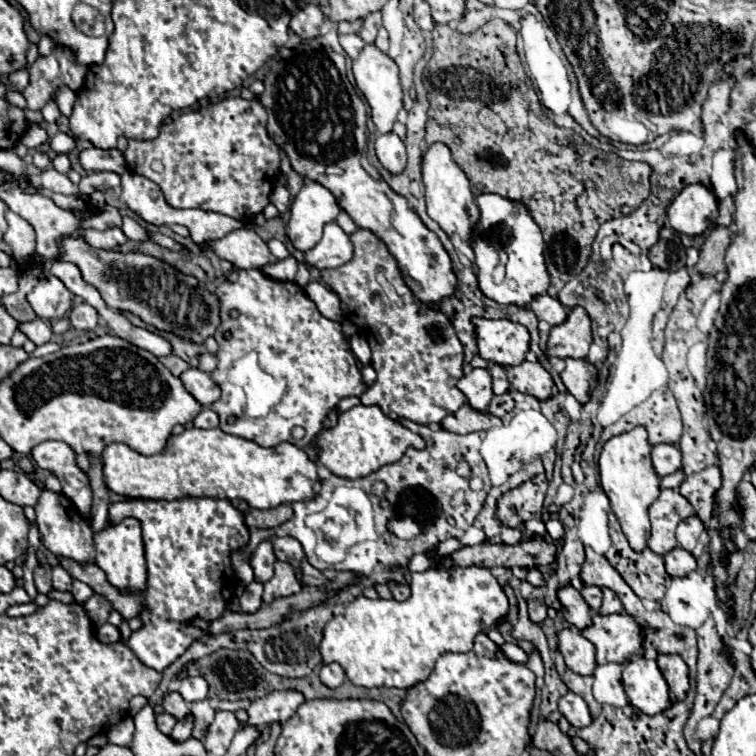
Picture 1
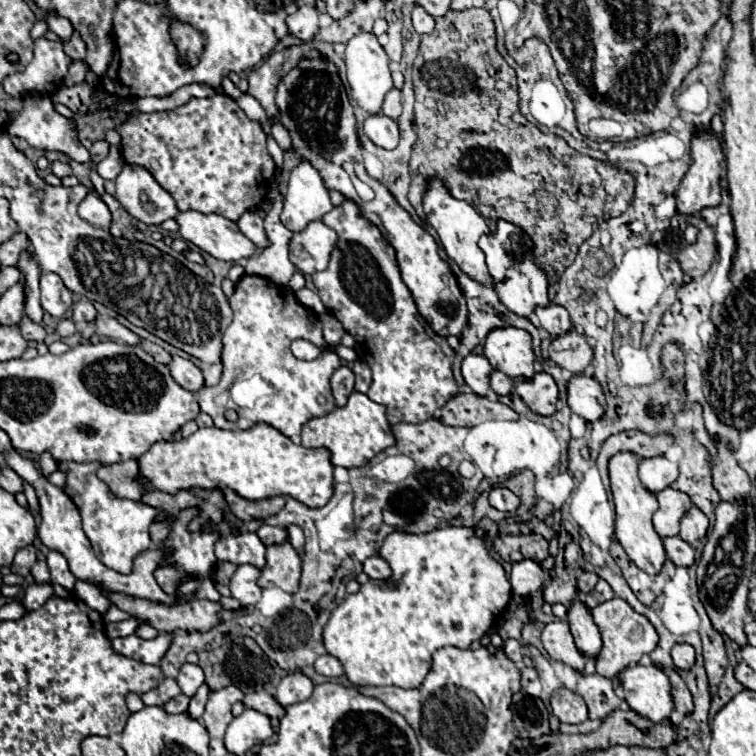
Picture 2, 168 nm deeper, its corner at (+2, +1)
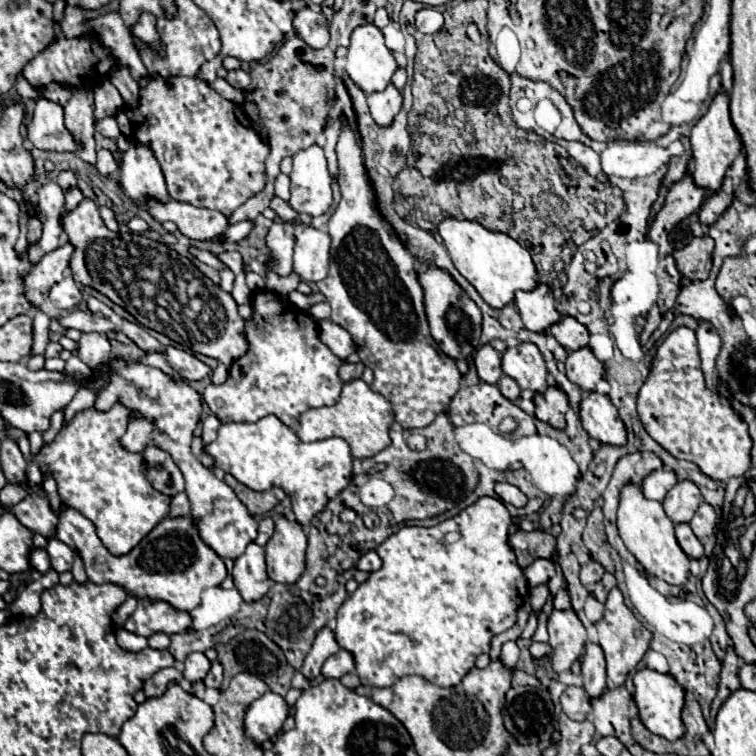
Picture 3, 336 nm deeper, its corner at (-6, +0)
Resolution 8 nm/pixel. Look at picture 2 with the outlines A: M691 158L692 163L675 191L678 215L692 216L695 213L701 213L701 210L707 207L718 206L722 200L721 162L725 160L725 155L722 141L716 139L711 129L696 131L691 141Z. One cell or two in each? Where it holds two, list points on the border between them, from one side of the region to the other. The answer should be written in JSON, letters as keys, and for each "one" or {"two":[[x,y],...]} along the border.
{"A":"one"}

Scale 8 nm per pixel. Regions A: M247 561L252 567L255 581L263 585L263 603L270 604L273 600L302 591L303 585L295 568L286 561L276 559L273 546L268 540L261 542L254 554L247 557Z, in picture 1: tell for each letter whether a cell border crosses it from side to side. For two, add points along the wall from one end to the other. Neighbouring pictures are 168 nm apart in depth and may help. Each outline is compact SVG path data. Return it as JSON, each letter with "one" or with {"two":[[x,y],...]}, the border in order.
{"A":{"two":[[276,559],[273,563],[273,574],[262,584]]}}

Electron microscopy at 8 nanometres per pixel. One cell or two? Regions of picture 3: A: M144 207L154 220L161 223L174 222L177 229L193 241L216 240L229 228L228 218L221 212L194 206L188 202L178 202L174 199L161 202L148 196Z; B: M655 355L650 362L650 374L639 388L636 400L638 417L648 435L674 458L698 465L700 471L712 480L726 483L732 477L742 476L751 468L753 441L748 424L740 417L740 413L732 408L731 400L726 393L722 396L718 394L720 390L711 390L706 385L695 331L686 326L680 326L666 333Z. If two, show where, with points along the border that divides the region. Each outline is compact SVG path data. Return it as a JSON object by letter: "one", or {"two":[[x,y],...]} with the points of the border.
{"A":"one","B":"one"}

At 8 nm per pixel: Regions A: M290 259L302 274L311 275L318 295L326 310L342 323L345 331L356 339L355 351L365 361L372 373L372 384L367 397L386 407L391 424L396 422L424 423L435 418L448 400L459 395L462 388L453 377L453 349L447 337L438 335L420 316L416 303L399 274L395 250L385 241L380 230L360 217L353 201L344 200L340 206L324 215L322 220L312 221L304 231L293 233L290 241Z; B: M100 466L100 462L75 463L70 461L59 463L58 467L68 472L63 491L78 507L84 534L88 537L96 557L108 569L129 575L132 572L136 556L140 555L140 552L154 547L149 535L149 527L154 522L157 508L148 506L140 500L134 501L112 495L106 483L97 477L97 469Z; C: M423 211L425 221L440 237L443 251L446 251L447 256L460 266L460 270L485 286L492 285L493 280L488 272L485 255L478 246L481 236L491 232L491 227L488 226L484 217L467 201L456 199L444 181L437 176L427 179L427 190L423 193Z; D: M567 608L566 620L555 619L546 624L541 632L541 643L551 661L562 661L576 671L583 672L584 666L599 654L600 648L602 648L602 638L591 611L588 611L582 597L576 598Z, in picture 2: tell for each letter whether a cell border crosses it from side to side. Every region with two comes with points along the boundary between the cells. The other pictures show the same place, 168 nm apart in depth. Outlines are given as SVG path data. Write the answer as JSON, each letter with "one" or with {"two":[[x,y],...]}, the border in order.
{"A":{"two":[[321,221],[335,232],[336,241],[327,266],[322,270],[316,271],[311,276]]},"B":"one","C":"one","D":{"two":[[566,620],[575,644],[590,660]]}}

